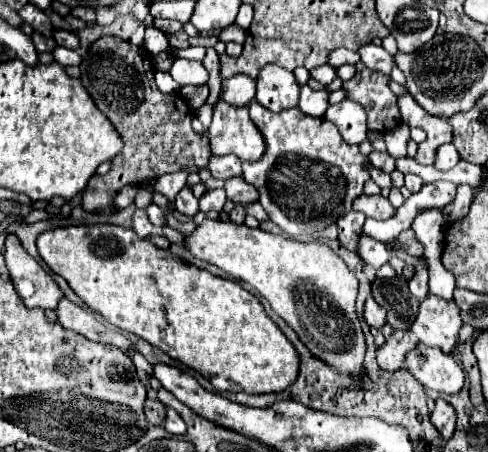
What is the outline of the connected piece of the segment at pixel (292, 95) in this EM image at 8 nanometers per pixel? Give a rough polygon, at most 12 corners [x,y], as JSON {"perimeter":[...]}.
{"perimeter":[[266,65],[256,101],[270,111],[298,105],[300,85],[292,71]]}

